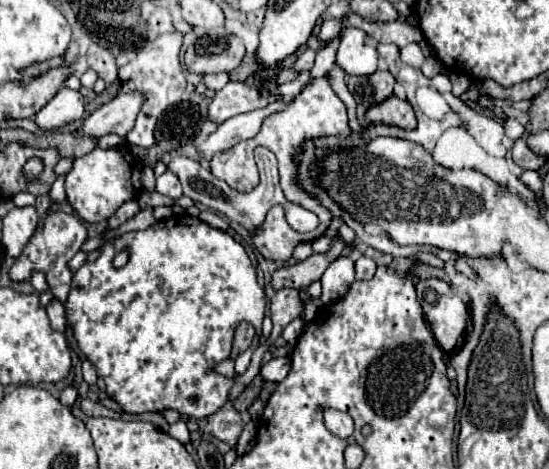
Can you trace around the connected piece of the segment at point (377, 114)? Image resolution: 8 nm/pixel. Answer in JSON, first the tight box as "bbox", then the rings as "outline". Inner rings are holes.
{"bbox":[365,96,417,128],"outline":[[[389,96],[383,104],[375,104],[365,114],[367,124],[395,124],[401,128],[415,128],[417,118],[413,112],[413,106],[407,100],[401,100],[399,96]]]}

